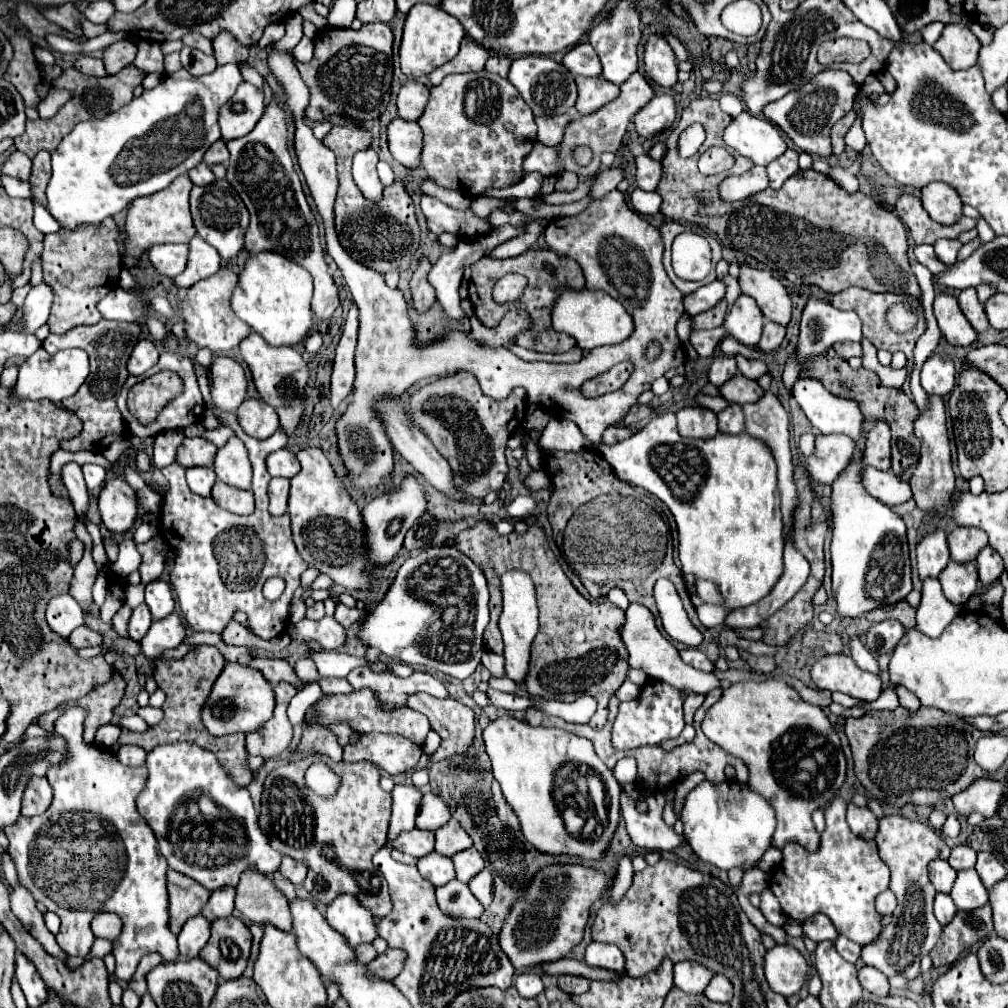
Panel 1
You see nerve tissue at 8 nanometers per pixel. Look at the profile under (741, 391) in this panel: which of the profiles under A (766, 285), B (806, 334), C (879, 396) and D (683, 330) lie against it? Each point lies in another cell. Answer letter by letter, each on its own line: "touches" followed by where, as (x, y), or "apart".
A: apart
B: apart
C: apart
D: apart

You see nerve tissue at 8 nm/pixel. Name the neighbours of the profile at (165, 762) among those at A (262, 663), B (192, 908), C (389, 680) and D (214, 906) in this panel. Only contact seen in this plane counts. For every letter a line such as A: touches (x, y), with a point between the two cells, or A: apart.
A: apart
B: touches (191, 878)
C: apart
D: touches (223, 886)

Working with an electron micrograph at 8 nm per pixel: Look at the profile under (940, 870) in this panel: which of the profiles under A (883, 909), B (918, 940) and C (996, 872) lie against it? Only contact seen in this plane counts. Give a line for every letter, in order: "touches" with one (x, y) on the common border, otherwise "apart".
A: apart
B: touches (928, 872)
C: apart

